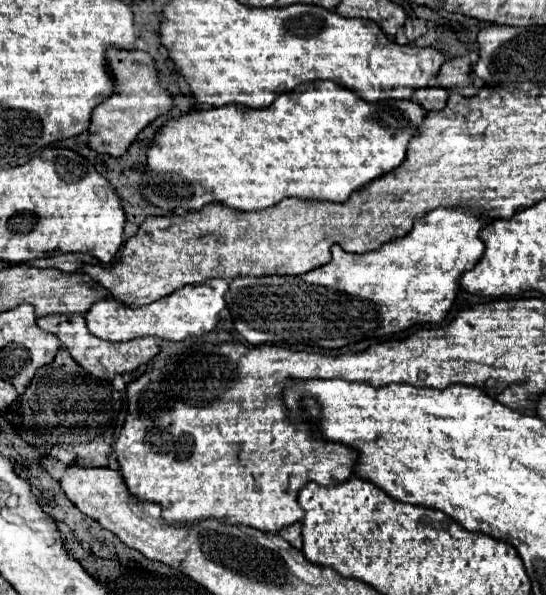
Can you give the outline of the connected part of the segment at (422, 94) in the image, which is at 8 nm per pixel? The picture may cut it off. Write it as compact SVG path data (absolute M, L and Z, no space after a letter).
M419 88L419 90L415 90L411 100L419 102L429 112L429 110L445 108L449 94L451 94L449 88Z

